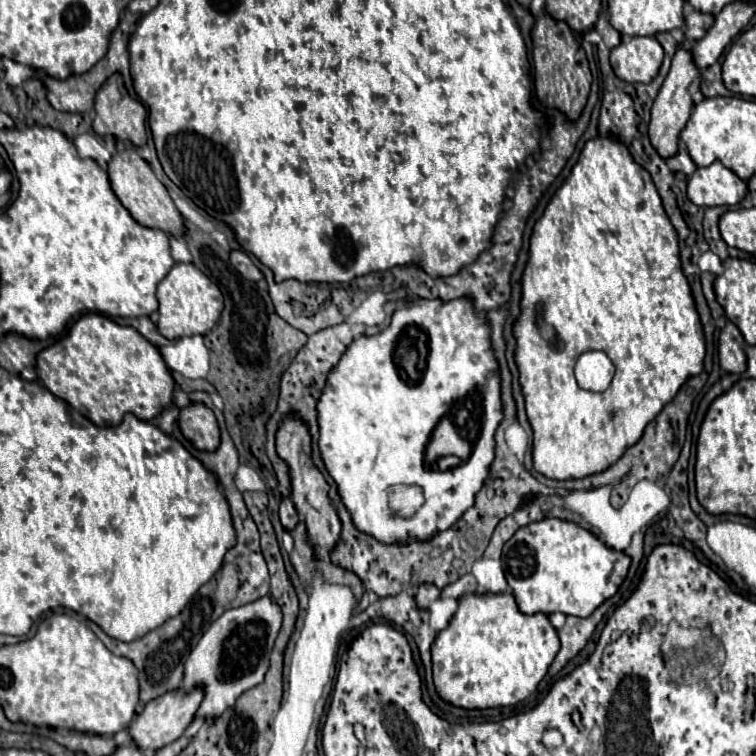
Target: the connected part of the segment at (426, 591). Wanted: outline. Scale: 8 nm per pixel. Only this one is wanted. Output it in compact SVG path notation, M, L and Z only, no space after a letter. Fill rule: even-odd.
M423 584L423 586L419 586L419 590L417 590L417 594L415 594L415 600L417 600L417 606L419 608L423 608L423 610L427 610L427 606L429 606L429 602L433 602L433 600L437 600L439 598L439 588L437 586L433 586L433 584Z

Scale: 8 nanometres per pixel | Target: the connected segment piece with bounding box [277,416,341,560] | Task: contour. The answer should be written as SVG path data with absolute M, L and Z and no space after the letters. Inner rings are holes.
M287 416L283 424L279 426L277 432L277 454L289 464L291 468L291 496L293 504L299 514L305 516L305 526L307 526L307 540L313 548L313 558L323 560L335 550L339 534L341 534L341 522L335 512L335 508L329 502L329 484L325 482L323 474L315 468L311 462L311 436L307 426L301 420L295 420Z

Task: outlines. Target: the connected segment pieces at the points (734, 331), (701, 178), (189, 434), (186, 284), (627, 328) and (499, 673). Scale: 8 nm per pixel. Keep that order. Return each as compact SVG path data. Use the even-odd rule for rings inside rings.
M727 322L719 334L719 364L721 370L727 374L741 374L747 370L747 356L745 356L745 338L733 322Z
M721 162L697 168L687 184L687 198L697 206L735 206L747 194L747 184Z
M191 404L181 410L179 428L183 436L197 448L213 452L219 448L219 426L215 414L203 404Z
M175 264L157 286L159 322L157 328L167 340L209 332L223 310L221 290L193 264Z
M617 138L589 140L579 156L577 166L573 168L571 176L559 188L559 192L549 202L545 214L535 224L535 230L531 236L531 248L529 248L529 262L527 262L525 272L523 272L521 318L515 324L517 366L519 366L521 386L523 386L523 394L525 394L525 404L527 404L527 418L529 418L531 428L533 428L533 462L535 462L535 470L539 474L553 478L553 480L571 480L571 478L585 478L585 476L607 470L607 466L611 466L611 462L617 462L625 454L627 448L631 448L635 442L639 442L645 426L661 412L661 408L667 402L671 402L675 398L679 388L689 378L701 374L703 358L705 358L705 334L703 334L703 324L699 320L699 314L695 310L695 300L691 296L689 282L681 270L677 242L679 240L677 240L675 228L671 226L671 222L661 206L661 198L653 186L649 172L633 162L631 154ZM589 350L605 352L615 366L613 382L605 392L583 390L583 388L579 388L575 376L573 376L573 368L575 368L577 358Z
M467 594L459 598L459 608L451 618L449 628L437 634L431 652L433 680L443 700L461 708L495 708L513 706L535 692L559 652L559 638L545 614L521 614L513 594Z

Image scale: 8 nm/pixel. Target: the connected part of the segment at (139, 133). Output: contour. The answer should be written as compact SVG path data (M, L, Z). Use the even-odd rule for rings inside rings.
M113 74L97 92L95 98L95 122L93 122L93 130L99 136L115 136L117 140L123 142L131 142L133 146L145 146L147 144L147 132L145 132L145 118L147 118L147 110L141 102L133 100L125 86L123 86L123 78L121 74Z

